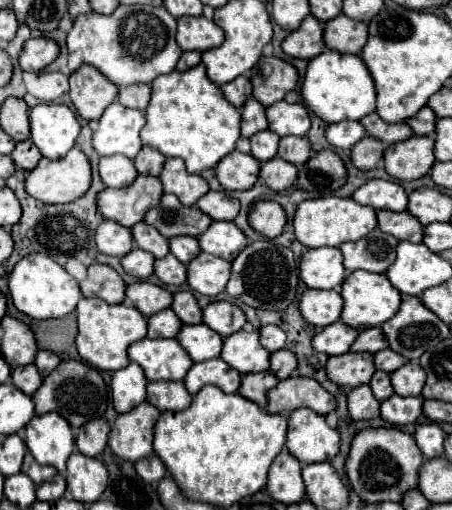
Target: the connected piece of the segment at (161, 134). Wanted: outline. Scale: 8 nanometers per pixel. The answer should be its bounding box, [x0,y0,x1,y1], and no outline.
[141,64,239,174]

